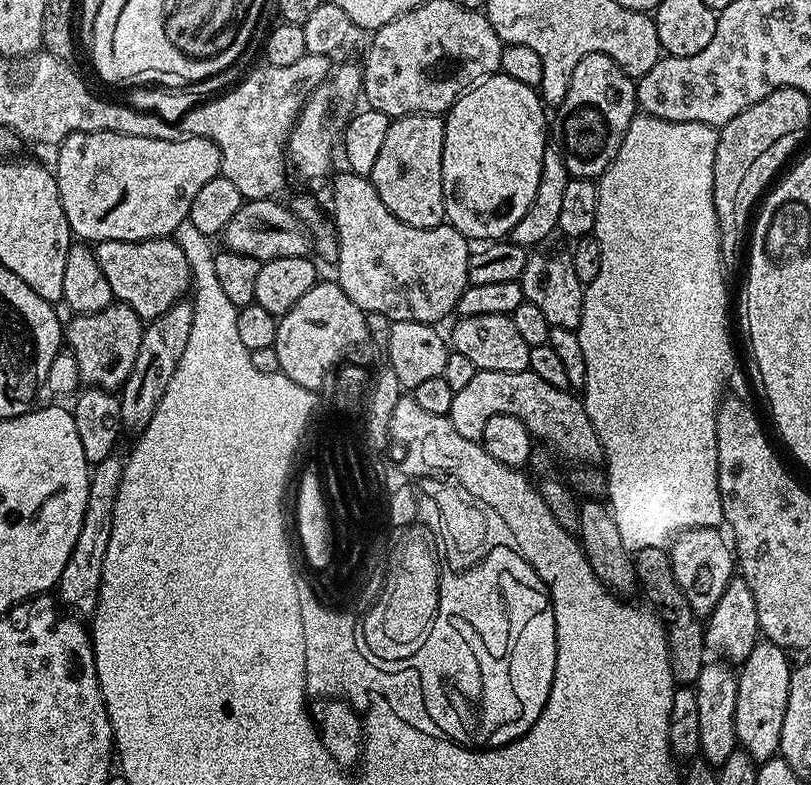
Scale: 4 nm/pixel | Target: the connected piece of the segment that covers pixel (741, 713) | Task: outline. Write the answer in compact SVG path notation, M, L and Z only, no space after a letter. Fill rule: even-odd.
M761 639L750 650L750 658L739 665L736 681L738 682L738 706L734 706L734 726L736 742L743 751L752 755L752 759L763 762L777 755L782 738L782 718L786 715L786 698L790 695L790 674L793 665L788 664L789 653L770 641Z

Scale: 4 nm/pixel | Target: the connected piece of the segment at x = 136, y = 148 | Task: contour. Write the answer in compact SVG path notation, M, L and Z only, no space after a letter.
M75 132L67 136L55 149L56 164L54 175L58 182L58 198L62 202L62 210L66 214L66 222L70 226L73 237L84 242L99 242L102 240L162 240L171 237L178 230L178 222L188 219L190 202L210 182L210 178L221 175L220 151L214 142L201 136L184 136L178 140L159 140L158 138L134 138L121 132Z

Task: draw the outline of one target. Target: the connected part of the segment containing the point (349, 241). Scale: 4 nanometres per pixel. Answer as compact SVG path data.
M341 170L336 177L333 175L332 180L332 212L330 208L330 219L336 225L336 237L340 243L338 250L338 258L334 265L334 279L340 285L340 289L346 294L346 298L350 298L350 302L354 302L354 306L358 306L365 314L372 313L374 315L384 315L389 322L405 320L406 322L422 322L423 324L439 325L439 320L443 316L452 316L456 311L456 303L458 298L462 298L462 294L468 289L468 257L470 255L470 241L467 236L463 236L458 229L452 227L451 224L445 222L434 226L433 228L415 228L406 222L402 222L394 214L390 214L390 210L386 210L386 202L382 202L382 198L378 198L378 190L374 190L371 179L366 176L359 176L347 170Z

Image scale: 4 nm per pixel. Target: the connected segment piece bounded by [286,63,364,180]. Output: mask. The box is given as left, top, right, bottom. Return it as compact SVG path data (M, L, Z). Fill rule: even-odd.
M359 63L340 64L331 69L327 78L321 82L305 100L292 133L288 135L286 160L296 167L300 176L316 180L319 176L329 175L328 167L332 164L332 151L337 151L350 118L355 116L361 103L364 90L364 70Z

